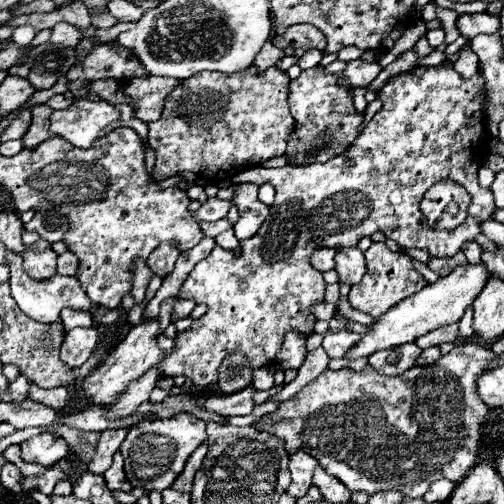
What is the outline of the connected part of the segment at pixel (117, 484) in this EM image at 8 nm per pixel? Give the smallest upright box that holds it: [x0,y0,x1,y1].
[104,452,132,492]

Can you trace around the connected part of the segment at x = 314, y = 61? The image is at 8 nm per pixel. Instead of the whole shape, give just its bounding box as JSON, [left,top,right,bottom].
[298,50,322,70]

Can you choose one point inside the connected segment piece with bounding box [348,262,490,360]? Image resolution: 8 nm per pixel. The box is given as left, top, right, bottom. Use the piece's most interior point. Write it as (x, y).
(444, 302)

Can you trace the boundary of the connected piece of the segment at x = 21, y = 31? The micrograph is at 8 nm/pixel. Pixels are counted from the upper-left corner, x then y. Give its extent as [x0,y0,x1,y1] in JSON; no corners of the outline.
[12,26,36,46]

